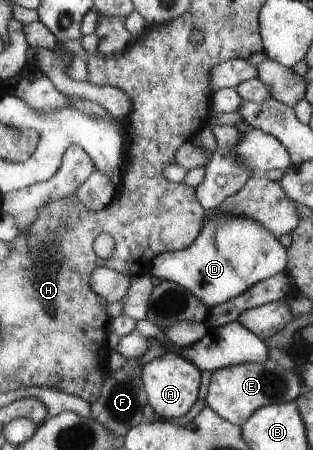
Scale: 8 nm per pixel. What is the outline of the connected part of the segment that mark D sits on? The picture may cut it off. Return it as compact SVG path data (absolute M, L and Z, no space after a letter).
M233 214L206 217L205 226L193 245L158 255L150 275L188 289L208 309L226 304L246 289L288 269L289 253L276 235L258 221Z

